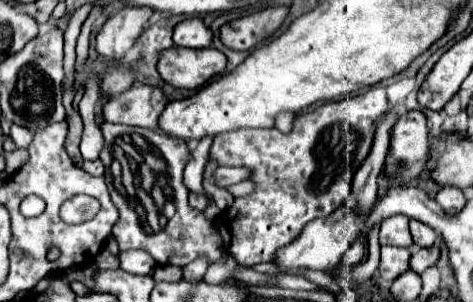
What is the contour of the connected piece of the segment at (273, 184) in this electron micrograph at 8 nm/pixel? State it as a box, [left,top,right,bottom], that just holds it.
[211,86,389,266]

